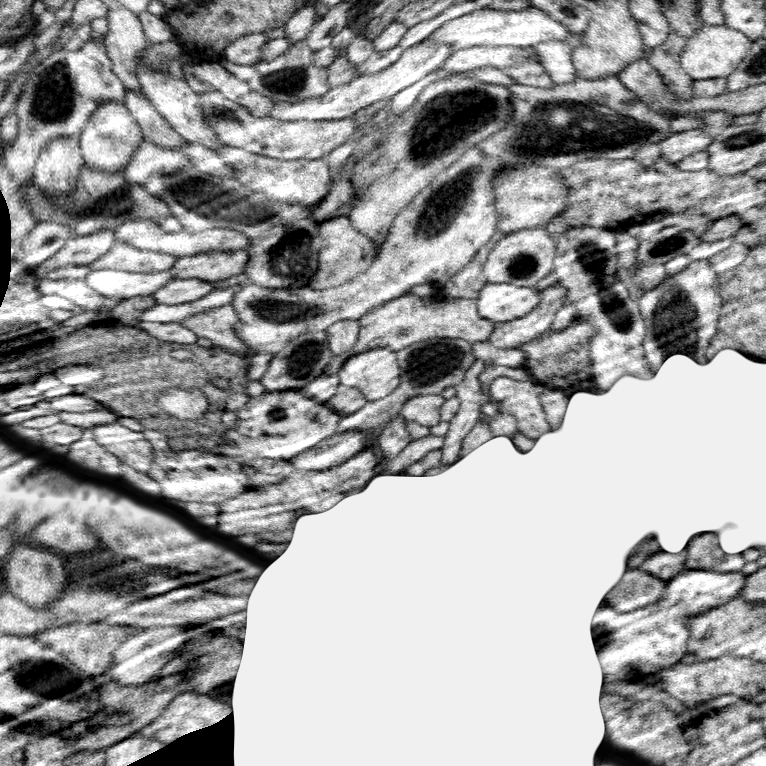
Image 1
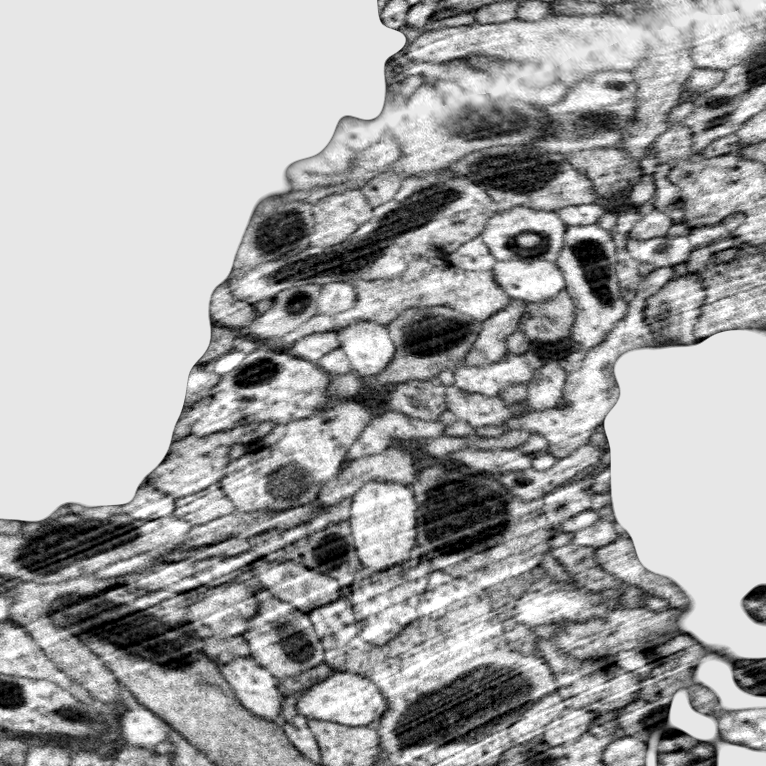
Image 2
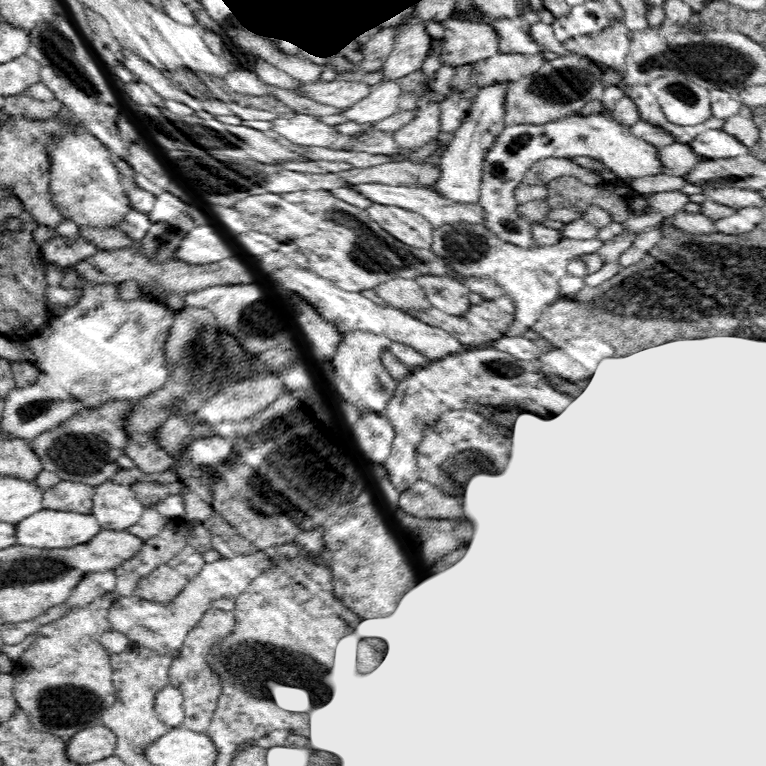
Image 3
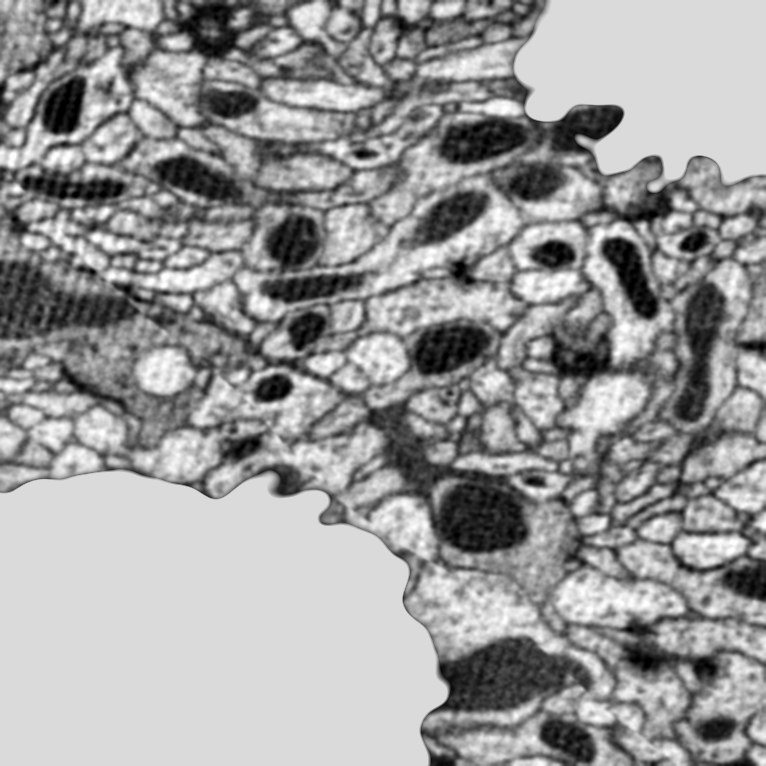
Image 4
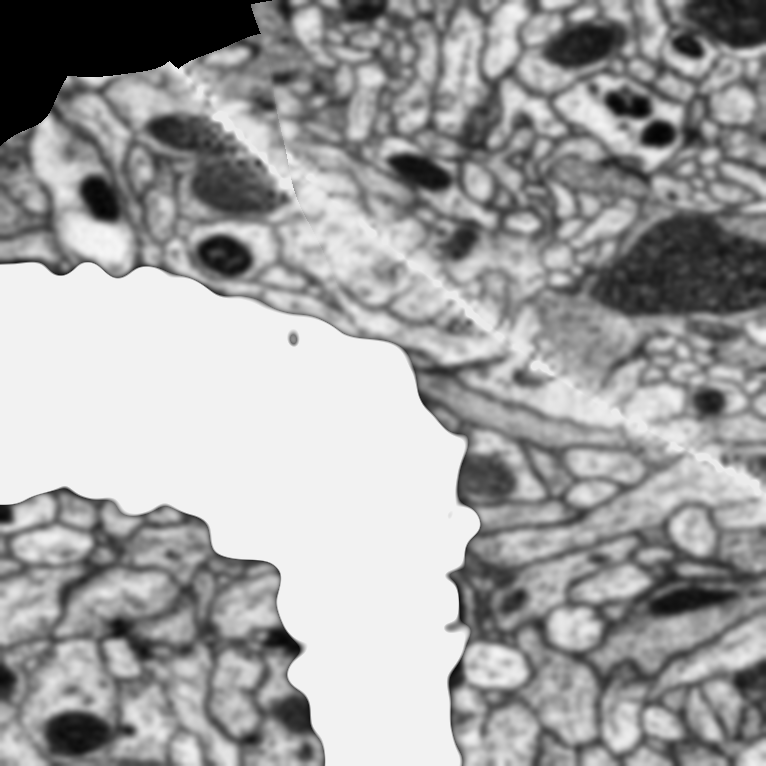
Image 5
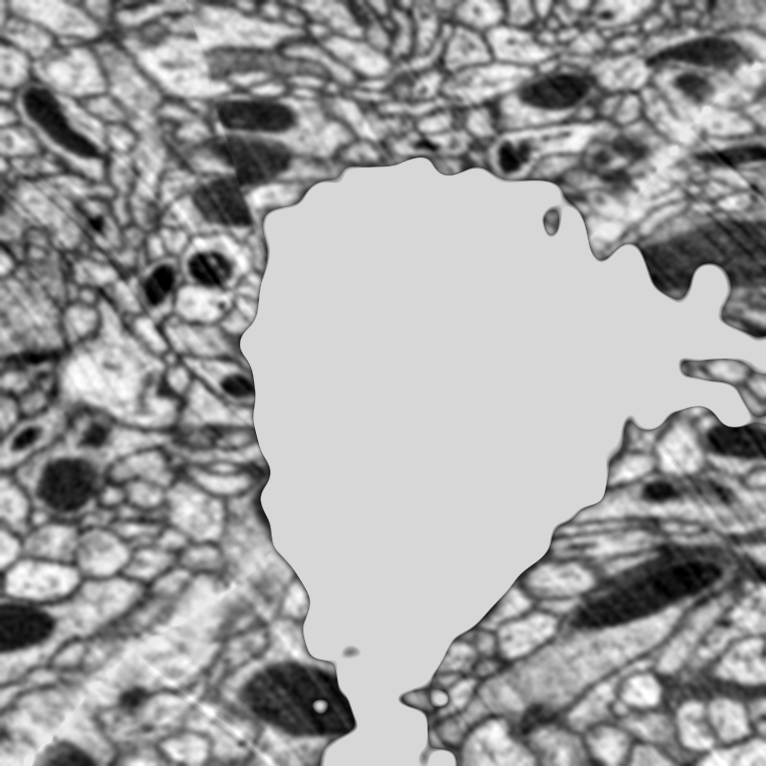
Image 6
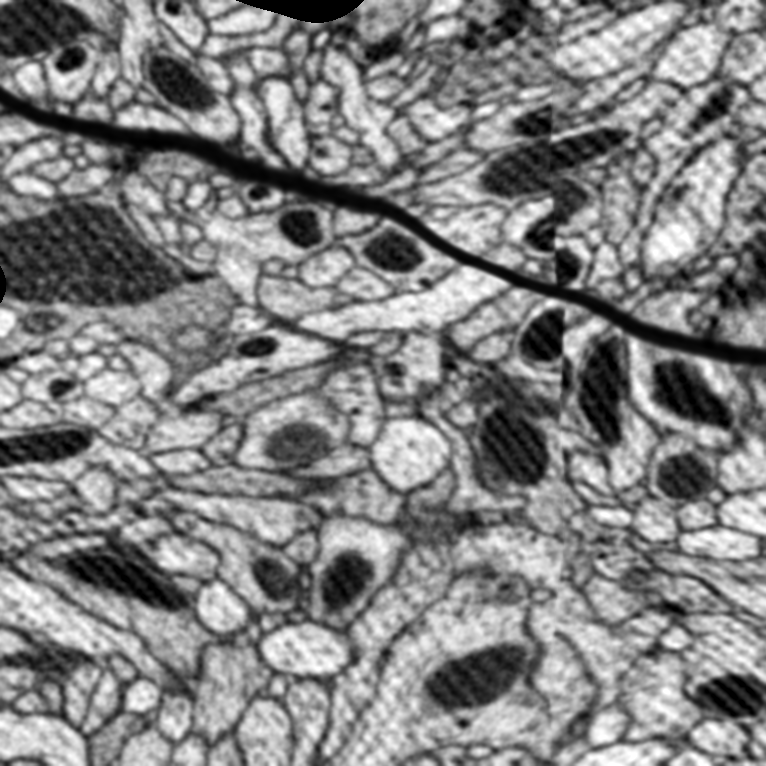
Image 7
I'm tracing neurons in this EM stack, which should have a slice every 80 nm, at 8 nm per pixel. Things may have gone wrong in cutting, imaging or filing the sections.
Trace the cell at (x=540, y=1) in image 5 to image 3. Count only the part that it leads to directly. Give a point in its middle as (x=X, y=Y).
(x=594, y=15)

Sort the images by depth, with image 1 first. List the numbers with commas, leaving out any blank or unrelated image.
1, 4, 2, 6, 3, 7, 5

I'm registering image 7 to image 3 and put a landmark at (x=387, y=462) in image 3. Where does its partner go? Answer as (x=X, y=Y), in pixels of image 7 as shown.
(x=383, y=426)

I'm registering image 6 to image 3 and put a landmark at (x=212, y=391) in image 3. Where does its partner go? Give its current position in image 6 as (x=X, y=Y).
(x=198, y=428)

